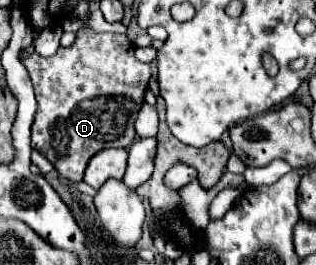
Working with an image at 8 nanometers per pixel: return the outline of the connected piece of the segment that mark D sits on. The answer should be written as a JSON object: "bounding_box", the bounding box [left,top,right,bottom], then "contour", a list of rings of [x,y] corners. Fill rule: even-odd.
{"bounding_box":[21,28,151,182],"contour":[[[83,28],[77,32],[75,44],[69,48],[59,48],[55,56],[43,58],[33,52],[21,62],[33,80],[37,98],[37,112],[31,126],[31,146],[45,154],[63,178],[81,182],[87,162],[95,152],[101,148],[129,148],[135,140],[133,122],[151,78],[151,68],[135,58],[135,44],[127,38],[127,34],[99,34]]]}

